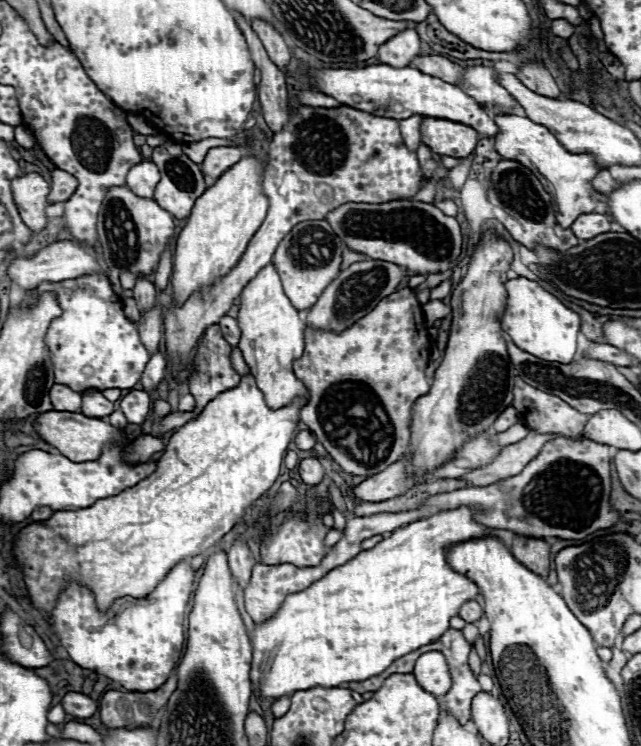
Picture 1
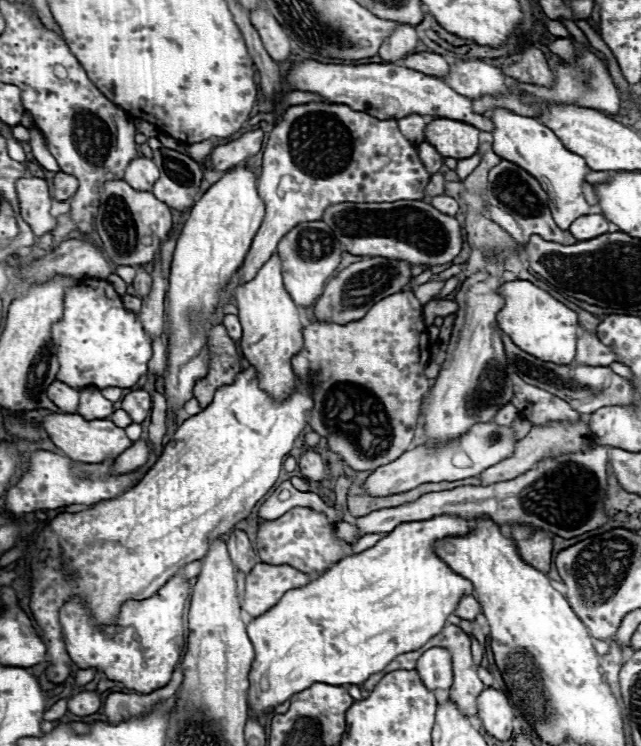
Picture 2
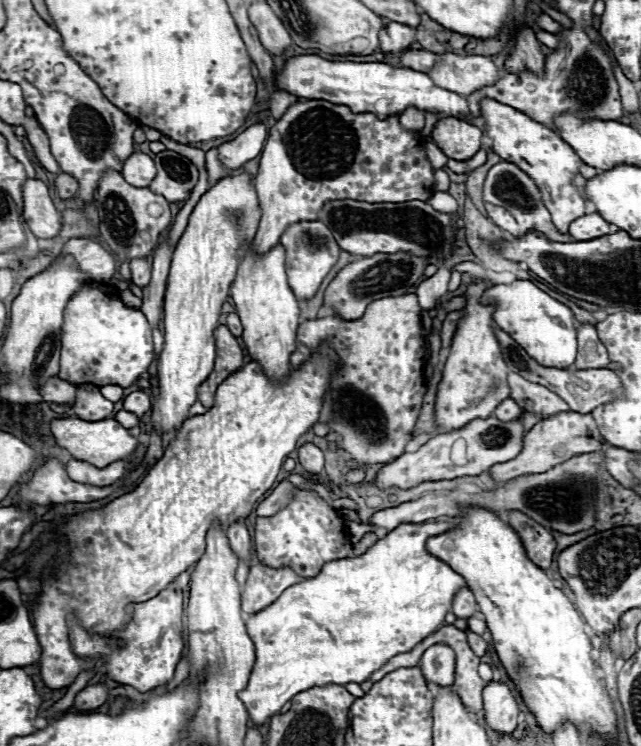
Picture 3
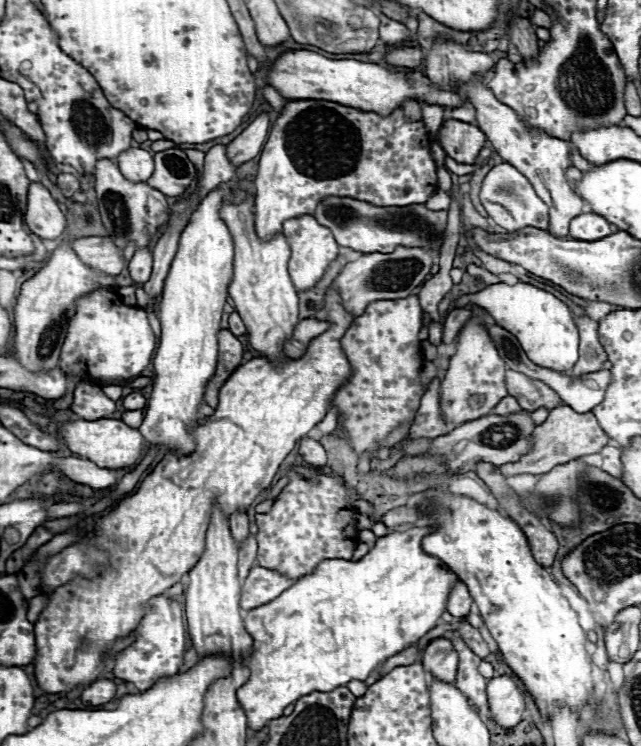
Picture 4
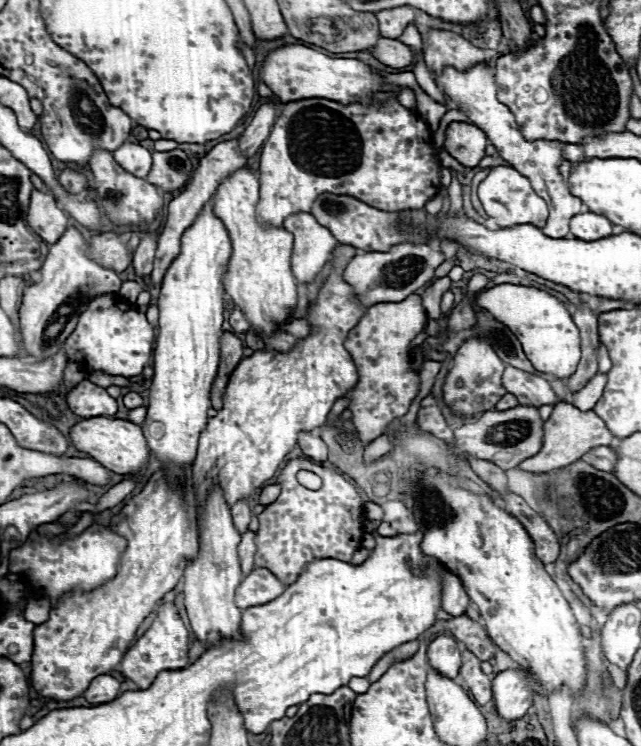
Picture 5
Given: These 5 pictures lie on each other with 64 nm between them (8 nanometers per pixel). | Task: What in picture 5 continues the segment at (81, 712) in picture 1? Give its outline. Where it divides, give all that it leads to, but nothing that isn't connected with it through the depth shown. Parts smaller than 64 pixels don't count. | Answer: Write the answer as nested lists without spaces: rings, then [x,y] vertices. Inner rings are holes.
[[[98,676],[92,680],[90,688],[84,692],[84,698],[90,704],[106,704],[112,702],[118,696],[120,690],[120,682],[112,676]]]

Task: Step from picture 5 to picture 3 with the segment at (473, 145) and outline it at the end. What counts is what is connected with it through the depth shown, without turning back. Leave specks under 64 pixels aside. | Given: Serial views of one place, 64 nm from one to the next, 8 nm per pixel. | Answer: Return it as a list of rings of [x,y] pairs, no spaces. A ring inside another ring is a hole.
[[[442,118],[434,130],[432,130],[432,142],[438,144],[438,148],[454,160],[470,160],[480,150],[482,130],[458,120],[458,118]]]

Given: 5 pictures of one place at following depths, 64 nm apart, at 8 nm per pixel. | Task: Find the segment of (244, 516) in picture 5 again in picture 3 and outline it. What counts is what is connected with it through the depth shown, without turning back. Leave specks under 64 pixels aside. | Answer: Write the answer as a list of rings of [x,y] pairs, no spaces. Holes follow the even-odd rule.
[[[236,520],[228,526],[228,540],[238,558],[250,558],[250,536],[244,520]]]

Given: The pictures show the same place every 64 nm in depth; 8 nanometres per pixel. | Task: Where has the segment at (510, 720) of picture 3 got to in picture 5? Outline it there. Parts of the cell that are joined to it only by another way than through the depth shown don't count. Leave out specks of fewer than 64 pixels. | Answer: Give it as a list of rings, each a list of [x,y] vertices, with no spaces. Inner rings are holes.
[[[508,668],[492,680],[494,704],[504,720],[522,718],[532,706],[540,686],[522,668]]]

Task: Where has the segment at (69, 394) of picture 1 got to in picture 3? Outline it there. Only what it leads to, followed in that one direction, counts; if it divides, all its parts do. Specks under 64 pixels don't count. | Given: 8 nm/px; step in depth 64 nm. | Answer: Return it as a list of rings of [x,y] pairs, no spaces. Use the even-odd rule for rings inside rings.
[[[54,376],[50,380],[46,380],[42,384],[42,388],[38,388],[44,396],[46,402],[58,402],[58,404],[74,404],[76,398],[76,386]]]

